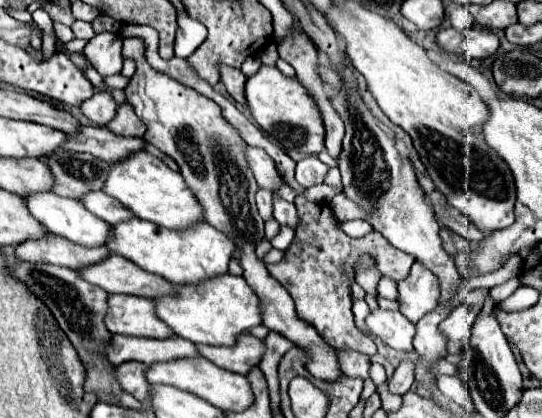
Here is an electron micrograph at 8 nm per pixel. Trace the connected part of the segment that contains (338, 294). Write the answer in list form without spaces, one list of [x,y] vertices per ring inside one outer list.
[[[122,26],[122,36],[130,38],[130,36],[140,36],[144,38],[146,42],[146,56],[148,56],[148,62],[164,72],[164,74],[170,74],[172,78],[178,78],[182,84],[202,92],[204,96],[208,96],[210,100],[214,100],[220,108],[222,108],[222,114],[224,118],[234,124],[242,138],[246,140],[246,144],[254,144],[262,150],[268,152],[268,156],[276,162],[278,166],[278,172],[280,176],[284,178],[284,182],[288,186],[292,186],[296,190],[296,208],[298,208],[298,216],[302,220],[302,224],[298,226],[296,234],[294,234],[294,242],[288,246],[288,250],[284,252],[284,258],[278,262],[278,264],[266,264],[268,266],[268,272],[272,278],[276,278],[286,290],[288,294],[294,298],[294,304],[296,304],[296,314],[312,324],[318,334],[334,348],[350,348],[350,350],[358,350],[358,352],[364,352],[368,356],[374,356],[376,354],[376,344],[372,338],[366,338],[356,326],[354,326],[354,318],[352,318],[352,280],[356,276],[356,264],[360,260],[360,256],[368,254],[374,258],[374,266],[378,268],[378,272],[382,276],[388,276],[392,278],[394,282],[398,280],[404,280],[408,274],[410,274],[410,266],[414,262],[414,258],[402,250],[396,250],[394,246],[390,246],[378,232],[370,232],[368,236],[364,238],[350,238],[342,232],[340,228],[340,222],[336,220],[332,208],[328,202],[310,202],[306,200],[304,192],[306,188],[302,188],[296,180],[294,180],[294,168],[296,168],[296,162],[278,146],[274,144],[268,136],[264,136],[264,132],[250,120],[246,118],[230,100],[226,100],[222,94],[218,94],[210,84],[206,84],[188,64],[186,58],[178,58],[178,56],[172,56],[170,60],[164,60],[160,58],[158,54],[158,34],[150,28],[150,26]]]

